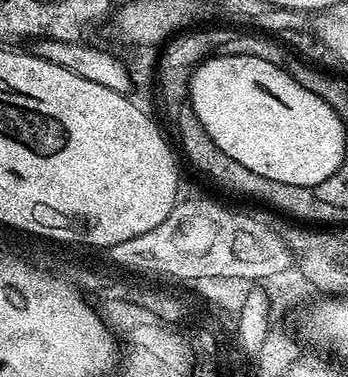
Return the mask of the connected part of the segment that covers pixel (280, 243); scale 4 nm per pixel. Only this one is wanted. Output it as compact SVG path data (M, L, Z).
M208 198L177 201L175 208L150 232L122 240L107 247L106 254L116 266L137 270L140 276L164 275L167 279L195 280L202 276L240 276L253 280L276 278L294 266L294 250L272 226L243 214L227 210Z

